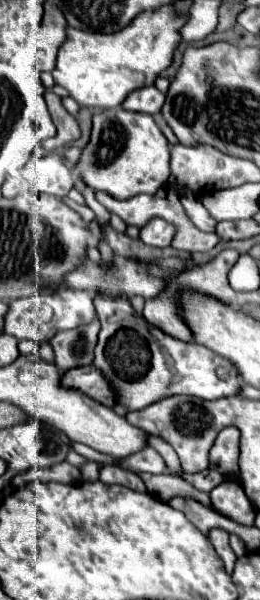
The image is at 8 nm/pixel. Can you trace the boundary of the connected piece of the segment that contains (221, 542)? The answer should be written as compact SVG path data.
M211 529L211 531L209 531L209 541L213 543L215 551L217 551L219 557L223 559L223 563L225 563L225 571L231 575L237 557L235 557L231 545L229 545L229 533L223 531L223 529Z

